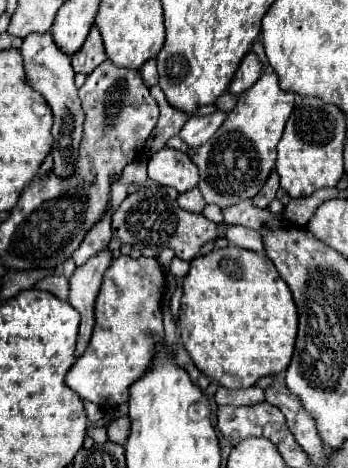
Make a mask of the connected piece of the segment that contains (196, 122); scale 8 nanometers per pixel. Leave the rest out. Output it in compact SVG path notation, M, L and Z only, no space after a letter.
M215 111L211 115L191 115L187 119L187 123L183 125L179 137L189 145L189 147L201 147L203 143L207 143L213 133L219 129L219 125L223 123L227 113L223 111Z

